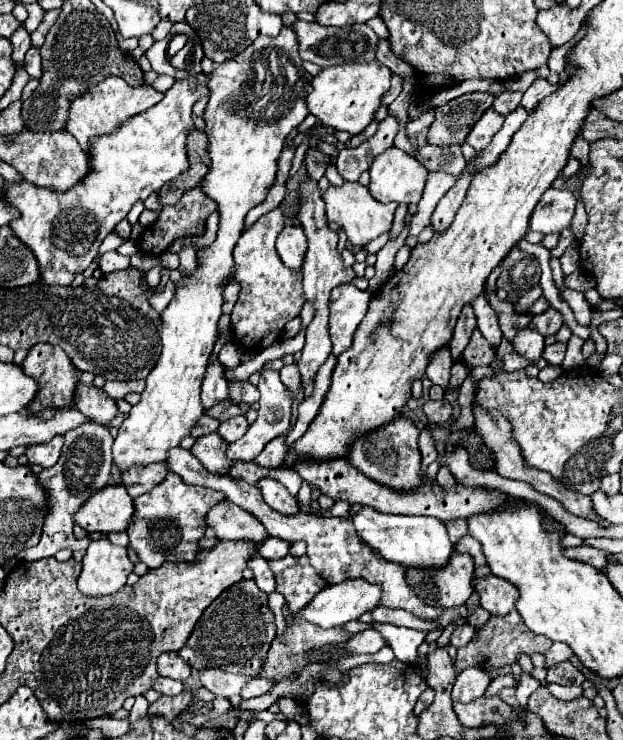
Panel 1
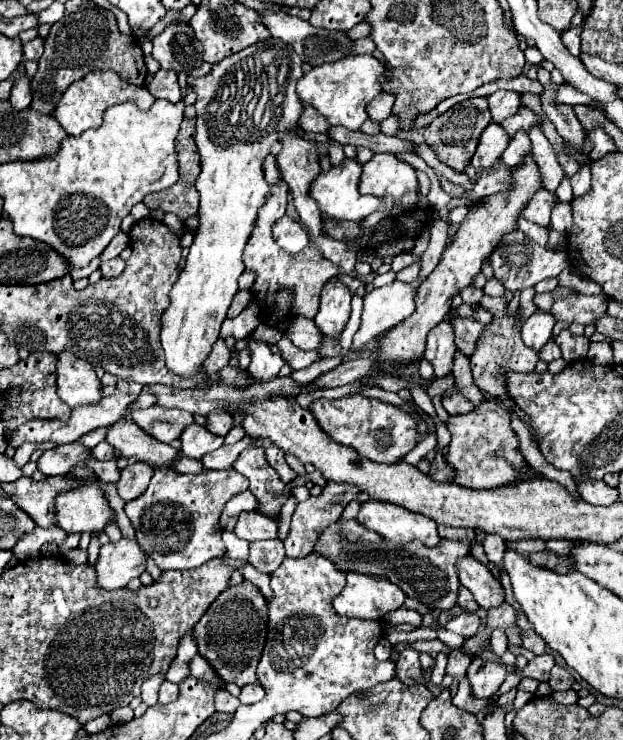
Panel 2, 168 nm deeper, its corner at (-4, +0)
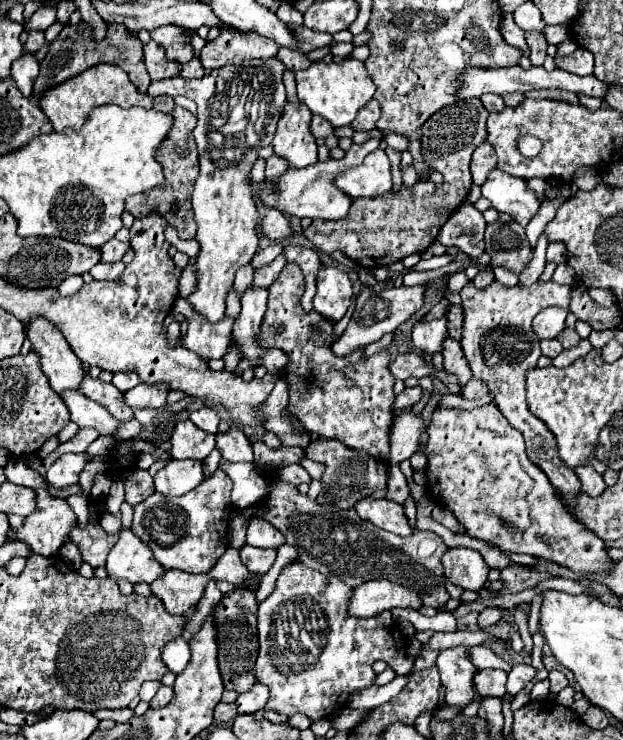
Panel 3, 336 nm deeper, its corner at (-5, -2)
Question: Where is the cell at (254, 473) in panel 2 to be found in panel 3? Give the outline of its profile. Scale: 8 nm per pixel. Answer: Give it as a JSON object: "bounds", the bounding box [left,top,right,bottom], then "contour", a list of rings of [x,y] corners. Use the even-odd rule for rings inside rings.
{"bounds":[217,428,253,462],"contour":[[[231,428],[227,434],[217,434],[217,448],[221,450],[227,462],[253,462],[253,444],[237,428]]]}

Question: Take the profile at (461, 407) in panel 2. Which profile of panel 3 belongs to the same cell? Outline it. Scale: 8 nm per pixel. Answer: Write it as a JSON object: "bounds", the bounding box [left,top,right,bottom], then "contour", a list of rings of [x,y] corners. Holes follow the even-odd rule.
{"bounds":[461,380,489,400],"contour":[[[469,380],[469,384],[461,390],[461,398],[463,400],[477,400],[477,398],[483,398],[489,390],[485,388],[485,384],[481,384],[481,380]]]}

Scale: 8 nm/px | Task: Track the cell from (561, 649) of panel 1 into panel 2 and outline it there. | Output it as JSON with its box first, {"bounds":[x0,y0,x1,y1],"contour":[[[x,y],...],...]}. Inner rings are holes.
{"bounds":[516,654,554,682],"contour":[[[540,654],[540,656],[536,656],[534,660],[530,660],[530,662],[524,666],[524,670],[516,670],[516,672],[518,672],[522,678],[536,678],[536,680],[546,682],[552,666],[554,666],[554,658],[548,656],[548,654]]]}

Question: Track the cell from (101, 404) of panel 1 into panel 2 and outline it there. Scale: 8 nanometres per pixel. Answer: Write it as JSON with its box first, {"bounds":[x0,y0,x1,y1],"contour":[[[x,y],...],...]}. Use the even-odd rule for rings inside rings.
{"bounds":[56,352,102,406],"contour":[[[60,352],[56,354],[56,384],[58,396],[70,406],[94,404],[102,398],[102,384],[96,378],[96,372],[90,362],[78,360],[74,354]]]}

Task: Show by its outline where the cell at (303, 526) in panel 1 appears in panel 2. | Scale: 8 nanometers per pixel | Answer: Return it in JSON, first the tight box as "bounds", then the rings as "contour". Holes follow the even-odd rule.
{"bounds":[106,420,178,466],"contour":[[[118,420],[116,424],[108,426],[106,442],[118,448],[122,456],[136,458],[140,462],[148,460],[154,466],[170,466],[170,462],[178,456],[178,450],[164,442],[158,442],[128,420]]]}

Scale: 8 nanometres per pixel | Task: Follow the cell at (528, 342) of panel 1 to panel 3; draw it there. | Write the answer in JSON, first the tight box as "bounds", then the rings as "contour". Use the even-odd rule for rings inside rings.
{"bounds":[533,308,567,340],"contour":[[[545,308],[533,318],[533,332],[541,340],[557,338],[557,334],[565,328],[565,316],[567,310],[563,308]]]}

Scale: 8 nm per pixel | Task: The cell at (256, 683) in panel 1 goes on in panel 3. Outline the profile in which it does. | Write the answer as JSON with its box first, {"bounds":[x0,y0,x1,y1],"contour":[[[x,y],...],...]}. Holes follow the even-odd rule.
{"bounds":[235,682,269,714],"contour":[[[257,682],[249,692],[239,694],[235,704],[237,704],[239,714],[251,714],[251,712],[255,714],[255,712],[259,712],[265,706],[267,698],[269,698],[269,690],[263,684]]]}

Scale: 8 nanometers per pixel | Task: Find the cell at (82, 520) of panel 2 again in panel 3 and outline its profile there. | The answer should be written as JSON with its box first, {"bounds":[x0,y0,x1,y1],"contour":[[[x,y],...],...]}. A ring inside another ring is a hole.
{"bounds":[9,488,77,556],"contour":[[[41,488],[37,490],[37,512],[25,518],[23,528],[17,532],[11,530],[9,538],[17,536],[21,542],[29,544],[35,554],[55,556],[75,524],[77,516],[67,498],[49,496],[49,492]]]}

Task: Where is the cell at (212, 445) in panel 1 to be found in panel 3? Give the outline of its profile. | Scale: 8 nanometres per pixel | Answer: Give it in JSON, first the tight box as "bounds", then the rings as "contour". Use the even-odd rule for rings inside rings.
{"bounds":[169,420,215,460],"contour":[[[191,420],[175,424],[169,440],[173,444],[169,454],[177,460],[185,460],[185,458],[203,460],[215,448],[215,436],[201,432]]]}

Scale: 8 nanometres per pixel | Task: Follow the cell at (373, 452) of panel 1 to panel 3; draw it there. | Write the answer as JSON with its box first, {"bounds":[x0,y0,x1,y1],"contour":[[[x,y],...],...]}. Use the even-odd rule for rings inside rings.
{"bounds":[261,264,393,460],"contour":[[[285,264],[279,278],[269,286],[269,304],[267,312],[261,324],[261,340],[269,344],[269,348],[281,348],[289,356],[289,366],[285,374],[289,380],[293,380],[293,392],[289,392],[289,410],[293,416],[297,416],[305,428],[309,428],[309,434],[323,436],[327,440],[339,440],[347,448],[363,450],[373,458],[389,460],[389,434],[393,426],[393,376],[389,376],[389,354],[387,350],[377,352],[375,356],[363,360],[363,350],[353,352],[353,356],[333,356],[331,344],[333,334],[329,320],[321,320],[317,312],[312,310],[309,314],[301,308],[301,294],[303,294],[303,274],[297,268],[297,264]]]}

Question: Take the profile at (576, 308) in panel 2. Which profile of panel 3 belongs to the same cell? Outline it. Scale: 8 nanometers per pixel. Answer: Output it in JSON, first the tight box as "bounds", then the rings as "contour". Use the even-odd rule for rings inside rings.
{"bounds":[461,280,581,502],"contour":[[[549,280],[549,282],[535,282],[529,288],[521,288],[521,286],[505,288],[499,282],[493,282],[485,290],[477,290],[473,282],[467,282],[467,286],[461,290],[461,298],[465,310],[461,346],[469,360],[469,368],[473,376],[489,388],[495,406],[505,414],[509,424],[525,436],[527,456],[531,458],[531,462],[537,464],[547,474],[551,484],[569,502],[573,502],[577,492],[581,490],[581,484],[575,472],[561,464],[557,456],[555,436],[537,416],[529,412],[525,402],[525,374],[537,368],[537,360],[542,355],[539,340],[531,332],[531,320],[549,306],[569,310],[571,286],[561,286]]]}

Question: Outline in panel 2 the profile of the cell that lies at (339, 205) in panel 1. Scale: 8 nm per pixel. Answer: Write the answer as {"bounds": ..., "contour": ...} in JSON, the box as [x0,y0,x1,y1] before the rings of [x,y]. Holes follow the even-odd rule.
{"bounds":[308,158,380,222],"contour":[[[344,158],[342,164],[332,166],[328,172],[322,172],[322,174],[316,176],[316,182],[312,182],[308,192],[316,200],[316,204],[320,206],[322,214],[326,214],[330,218],[336,218],[336,220],[358,222],[358,220],[364,220],[366,216],[370,216],[376,210],[376,206],[380,204],[380,198],[376,198],[376,196],[362,196],[358,192],[360,172],[362,172],[362,166],[358,164],[356,158]],[[348,172],[350,174],[358,174],[358,176],[348,176]]]}

